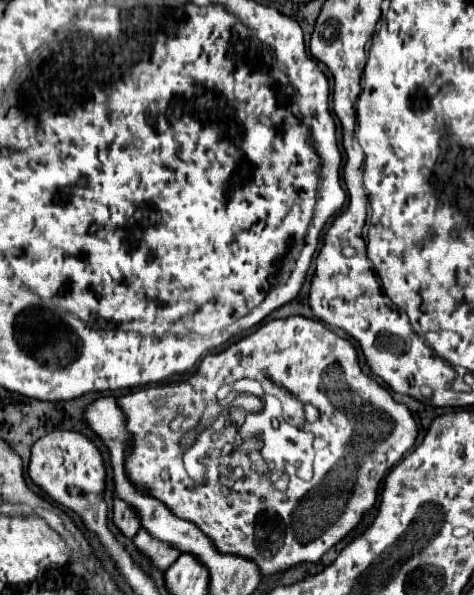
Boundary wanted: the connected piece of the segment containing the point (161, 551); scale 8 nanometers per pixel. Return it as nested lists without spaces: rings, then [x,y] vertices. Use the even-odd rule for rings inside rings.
[[[144,527],[136,533],[134,543],[142,553],[146,553],[152,559],[152,563],[158,569],[168,569],[180,555],[180,551],[176,547],[170,547],[170,543],[164,543],[160,539],[152,537]]]

